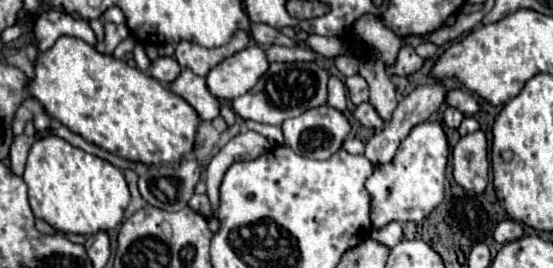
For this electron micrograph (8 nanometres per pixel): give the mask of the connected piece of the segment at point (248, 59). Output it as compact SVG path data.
M249 46L209 70L205 76L209 92L219 100L233 100L249 92L257 78L269 68L261 46Z

